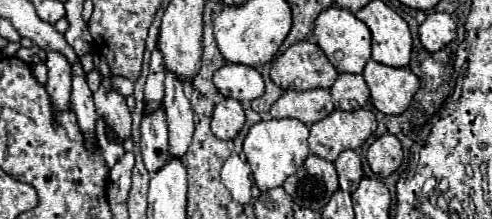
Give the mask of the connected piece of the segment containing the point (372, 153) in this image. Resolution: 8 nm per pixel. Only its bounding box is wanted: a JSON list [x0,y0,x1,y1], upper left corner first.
[366,134,404,176]

